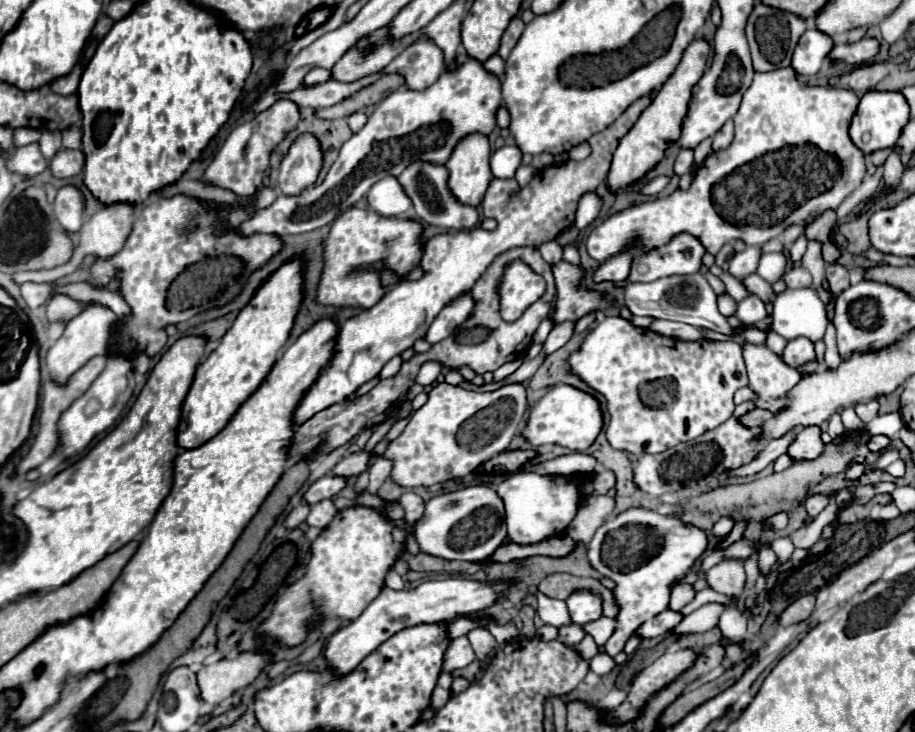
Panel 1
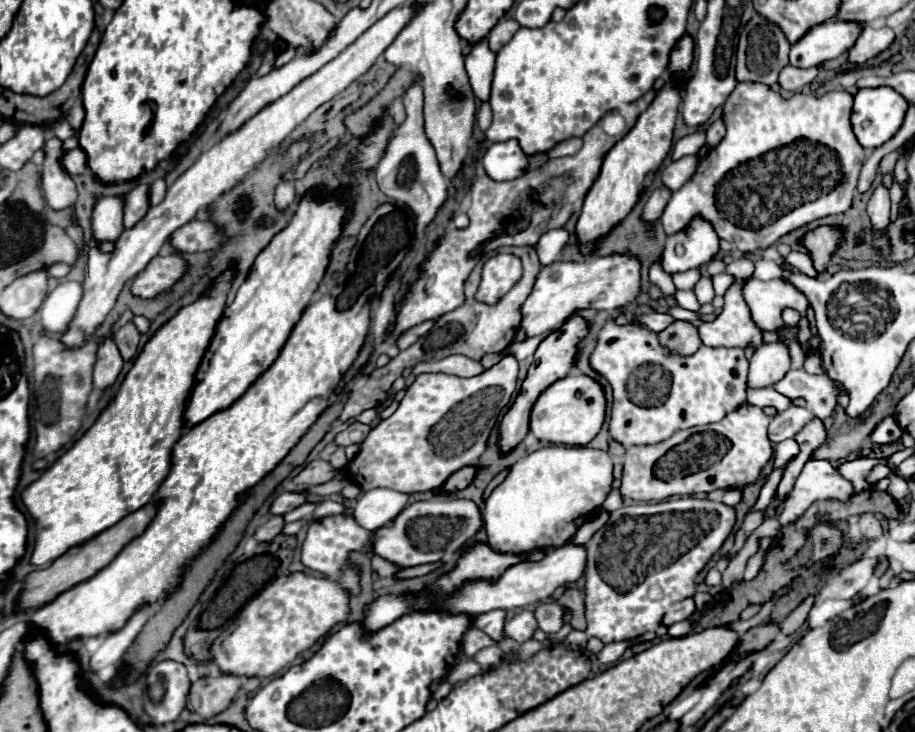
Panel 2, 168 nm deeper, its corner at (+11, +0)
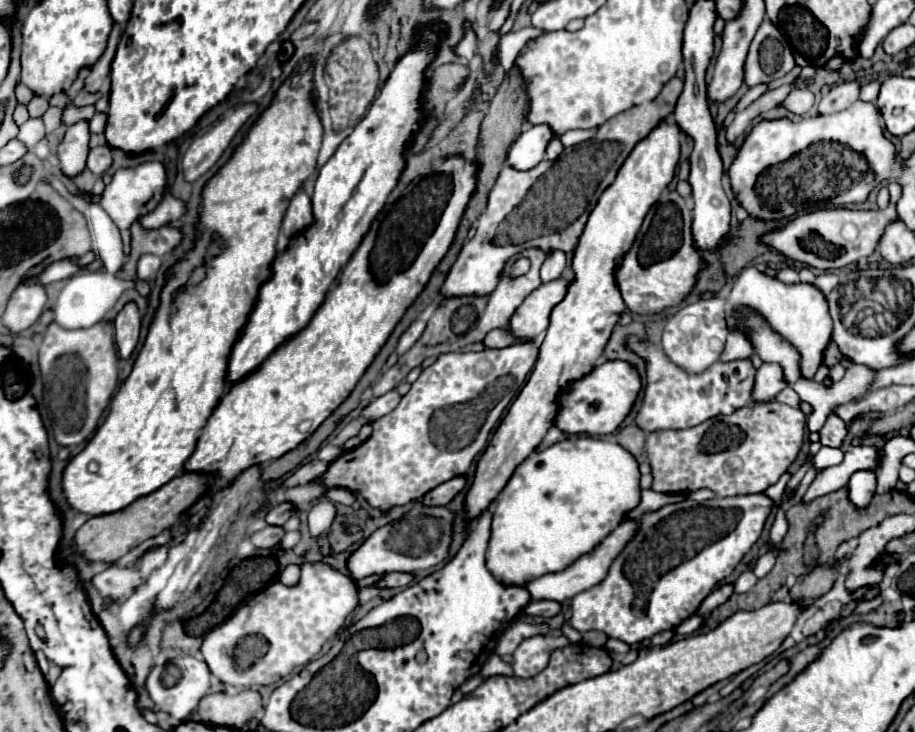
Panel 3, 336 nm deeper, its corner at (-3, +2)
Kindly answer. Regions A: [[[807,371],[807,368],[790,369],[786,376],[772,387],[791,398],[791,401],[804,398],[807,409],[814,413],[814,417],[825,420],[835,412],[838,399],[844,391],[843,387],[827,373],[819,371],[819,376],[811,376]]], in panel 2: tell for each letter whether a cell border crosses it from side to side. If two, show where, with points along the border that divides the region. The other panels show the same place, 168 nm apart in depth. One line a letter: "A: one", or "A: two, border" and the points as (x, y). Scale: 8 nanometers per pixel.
A: one

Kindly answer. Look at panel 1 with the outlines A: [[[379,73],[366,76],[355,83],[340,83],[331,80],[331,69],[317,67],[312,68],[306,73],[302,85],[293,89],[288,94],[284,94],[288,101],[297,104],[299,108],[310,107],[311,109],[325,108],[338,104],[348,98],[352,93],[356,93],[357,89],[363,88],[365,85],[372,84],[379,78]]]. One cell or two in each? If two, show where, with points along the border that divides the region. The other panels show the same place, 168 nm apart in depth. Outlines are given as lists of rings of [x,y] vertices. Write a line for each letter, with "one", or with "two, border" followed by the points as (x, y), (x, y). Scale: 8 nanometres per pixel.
A: two, border (330, 80), (323, 80), (312, 84), (303, 83)

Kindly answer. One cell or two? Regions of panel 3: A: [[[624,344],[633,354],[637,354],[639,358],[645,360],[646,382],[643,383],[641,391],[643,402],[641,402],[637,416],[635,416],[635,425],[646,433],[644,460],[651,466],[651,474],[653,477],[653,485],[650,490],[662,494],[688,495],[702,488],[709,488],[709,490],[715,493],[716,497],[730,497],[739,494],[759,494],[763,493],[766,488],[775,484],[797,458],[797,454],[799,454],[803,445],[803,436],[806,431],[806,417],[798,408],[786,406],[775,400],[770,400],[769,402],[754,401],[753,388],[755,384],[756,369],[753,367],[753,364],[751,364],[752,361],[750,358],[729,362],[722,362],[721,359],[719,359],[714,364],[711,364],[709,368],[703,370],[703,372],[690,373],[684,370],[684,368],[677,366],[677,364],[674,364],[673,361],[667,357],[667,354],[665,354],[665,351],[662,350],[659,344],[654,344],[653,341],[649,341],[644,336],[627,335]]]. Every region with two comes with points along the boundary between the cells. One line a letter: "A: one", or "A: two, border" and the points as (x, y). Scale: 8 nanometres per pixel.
A: two, border (753, 401), (749, 401), (731, 413), (711, 417), (691, 427), (660, 429), (646, 433)

